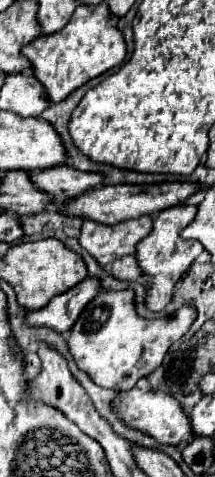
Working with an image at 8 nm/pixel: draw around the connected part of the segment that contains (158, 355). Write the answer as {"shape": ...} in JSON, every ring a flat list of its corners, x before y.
{"shape":[[132,290,100,292,86,304,76,324,70,328,66,344,76,366,86,372,92,382,110,390,130,390,140,378,152,374,162,364,170,344,188,332,194,318,196,310,184,306,170,318,144,320,134,310]]}

